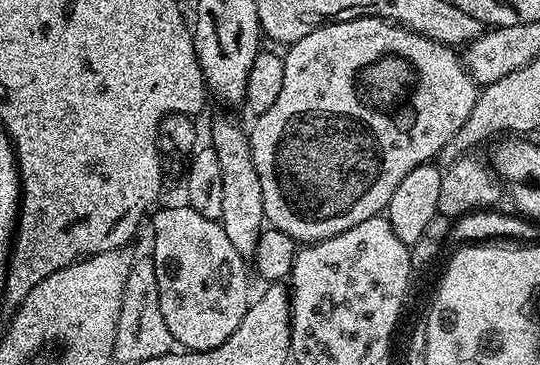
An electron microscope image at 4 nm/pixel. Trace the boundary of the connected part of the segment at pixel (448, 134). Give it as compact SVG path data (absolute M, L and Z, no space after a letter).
M359 17L353 21L339 21L333 25L324 25L320 29L310 31L310 35L306 35L306 39L298 39L294 44L287 46L283 59L282 91L278 95L278 100L270 106L270 111L266 111L262 116L255 118L251 122L253 125L252 129L250 125L250 140L252 142L252 154L254 155L254 167L258 167L258 179L262 179L262 203L264 204L264 215L267 224L278 231L286 231L286 235L290 235L298 243L311 243L322 239L330 239L366 219L383 214L390 203L390 195L394 195L394 191L398 188L398 183L402 183L402 179L406 179L406 175L410 171L414 171L414 167L427 165L434 158L437 158L442 151L442 147L446 147L447 141L464 126L466 119L470 119L470 111L474 111L478 86L472 80L472 76L464 70L463 60L458 56L457 50L451 45L443 45L434 39L426 39L422 35L415 33L413 29L407 29L406 26L398 25L394 21L384 21L380 17Z

